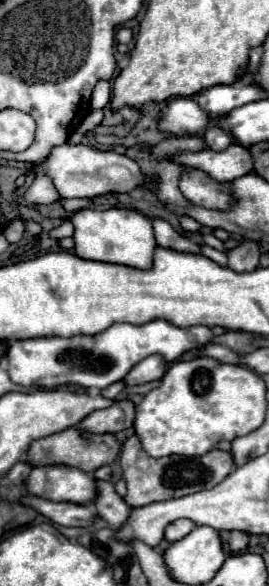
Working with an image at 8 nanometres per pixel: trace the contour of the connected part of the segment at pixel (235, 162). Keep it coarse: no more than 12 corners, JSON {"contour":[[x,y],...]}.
{"contour":[[243,145],[223,151],[175,153],[185,167],[203,169],[217,181],[233,181],[253,171]]}

